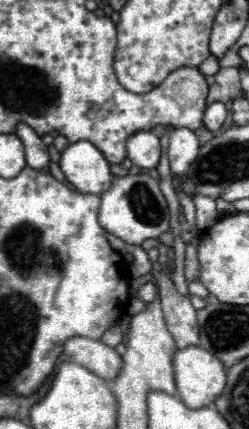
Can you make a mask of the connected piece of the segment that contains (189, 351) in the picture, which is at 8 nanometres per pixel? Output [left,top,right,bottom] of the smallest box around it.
[172,345,226,409]

